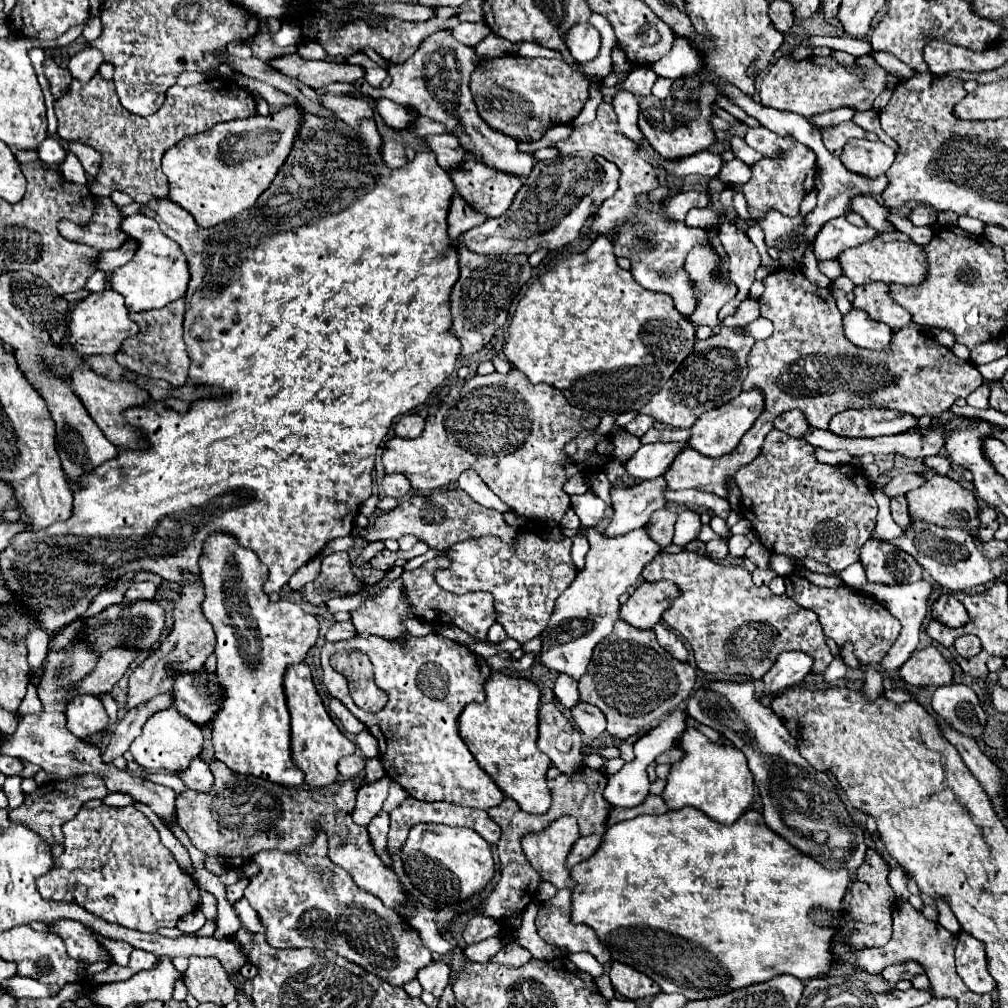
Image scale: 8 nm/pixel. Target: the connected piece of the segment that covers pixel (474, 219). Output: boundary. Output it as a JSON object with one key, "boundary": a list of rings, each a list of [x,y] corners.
{"boundary":[[[455,196],[449,208],[449,236],[453,240],[461,238],[461,232],[467,232],[469,228],[475,228],[477,224],[483,224],[489,216],[477,212],[475,208],[469,208],[461,196]]]}

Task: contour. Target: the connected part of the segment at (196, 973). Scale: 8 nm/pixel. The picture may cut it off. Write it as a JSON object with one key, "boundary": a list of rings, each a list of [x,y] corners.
{"boundary":[[[189,958],[189,968],[183,974],[189,994],[199,1002],[227,1006],[235,1000],[235,988],[229,984],[225,968],[215,958]]]}

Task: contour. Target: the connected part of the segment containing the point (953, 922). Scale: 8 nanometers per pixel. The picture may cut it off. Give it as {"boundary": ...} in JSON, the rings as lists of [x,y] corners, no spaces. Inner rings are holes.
{"boundary":[[[937,900],[937,910],[939,910],[939,924],[941,924],[945,930],[949,930],[949,932],[959,934],[959,932],[961,932],[959,922],[957,922],[957,918],[953,916],[953,912],[947,908],[947,904],[945,904],[943,900]]]}

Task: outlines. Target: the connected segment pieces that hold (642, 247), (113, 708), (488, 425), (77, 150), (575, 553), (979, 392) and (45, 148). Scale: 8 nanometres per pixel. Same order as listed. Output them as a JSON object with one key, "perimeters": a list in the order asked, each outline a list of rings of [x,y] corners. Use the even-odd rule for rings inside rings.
{"perimeters":[[[[601,102],[597,108],[597,118],[589,124],[575,124],[573,132],[565,138],[553,144],[553,148],[559,154],[577,154],[577,152],[593,152],[597,156],[603,156],[605,160],[617,164],[621,176],[619,176],[619,190],[597,210],[597,216],[591,222],[591,230],[597,234],[613,236],[613,248],[617,258],[629,258],[631,260],[631,274],[633,278],[655,292],[665,292],[673,298],[675,308],[689,316],[695,306],[695,290],[693,282],[683,270],[685,256],[695,244],[711,244],[709,232],[703,228],[691,228],[683,222],[673,222],[669,216],[665,216],[663,202],[649,202],[647,194],[649,190],[659,186],[657,174],[653,166],[637,154],[637,144],[629,140],[617,126],[617,114],[613,110],[613,104]]],[[[111,694],[99,696],[99,698],[101,698],[106,712],[109,718],[111,718],[111,720],[109,720],[109,724],[115,724],[115,720],[117,720],[117,710],[119,710],[119,708],[117,708],[117,702],[115,702],[115,698],[113,698]]],[[[509,370],[507,374],[487,374],[487,376],[471,376],[469,380],[459,382],[453,386],[447,396],[429,408],[425,430],[415,440],[391,438],[383,452],[383,466],[387,474],[399,472],[409,478],[415,490],[429,492],[439,488],[449,488],[457,482],[459,474],[465,470],[475,470],[483,482],[517,514],[529,520],[543,520],[543,522],[561,522],[563,514],[571,507],[570,496],[563,492],[563,484],[567,482],[567,468],[569,478],[583,470],[601,470],[611,454],[611,436],[597,434],[589,436],[577,444],[577,452],[573,456],[565,454],[565,444],[575,440],[583,430],[595,430],[601,422],[599,416],[591,412],[581,412],[573,408],[565,396],[549,386],[549,384],[531,384],[519,370]],[[585,454],[599,456],[599,464],[591,464]]],[[[69,144],[69,150],[79,158],[79,162],[83,164],[85,172],[89,176],[97,176],[99,166],[101,166],[101,154],[97,150],[93,150],[91,146],[81,146],[81,144]]],[[[575,536],[573,538],[573,548],[571,548],[571,558],[577,564],[577,568],[581,570],[585,566],[585,556],[589,552],[589,544],[585,540],[585,536]]],[[[983,384],[981,388],[977,388],[975,392],[971,392],[967,396],[967,404],[973,408],[989,408],[987,400],[989,400],[989,386],[987,384]]],[[[47,136],[47,140],[43,140],[37,146],[37,154],[39,154],[39,160],[43,160],[47,164],[63,164],[63,160],[65,160],[63,144],[59,140],[55,140],[53,136]]]]}

